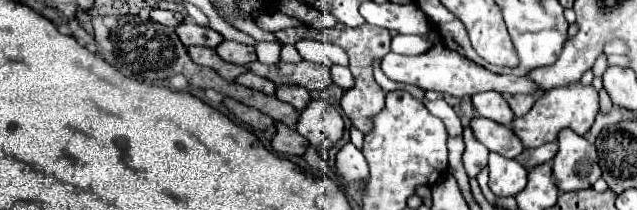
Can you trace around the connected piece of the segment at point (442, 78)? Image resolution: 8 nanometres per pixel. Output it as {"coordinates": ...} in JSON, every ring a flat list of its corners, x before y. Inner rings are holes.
{"coordinates":[[442,43,434,45,428,53,418,55,418,57,406,57,398,53,388,53,382,57,382,71,388,79,406,83,406,85,416,85,424,91,440,91,440,93,450,93,454,97,464,97,464,95,476,95,480,91,498,91,498,93,528,93,528,95,542,95,542,89,536,87,536,83,528,77,512,77,512,75,492,75,484,67,464,59,460,53,450,51]]}

